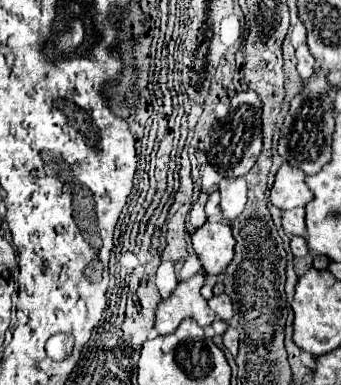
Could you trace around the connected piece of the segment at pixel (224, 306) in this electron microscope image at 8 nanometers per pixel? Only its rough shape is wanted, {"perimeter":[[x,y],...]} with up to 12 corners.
{"perimeter":[[222,292],[208,300],[220,320],[230,322],[232,302]]}

